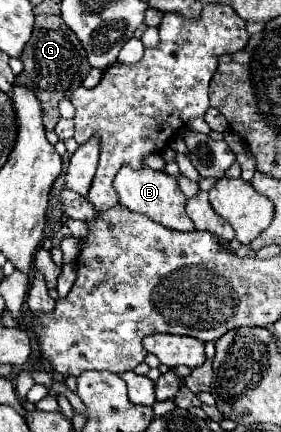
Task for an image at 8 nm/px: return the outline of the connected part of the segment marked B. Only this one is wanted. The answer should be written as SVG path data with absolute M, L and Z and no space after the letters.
M123 166L117 176L115 176L115 192L119 196L119 204L123 204L125 208L129 208L131 212L139 212L139 214L145 214L149 216L153 222L165 226L165 228L173 228L173 230L183 230L183 232L189 232L193 230L195 226L191 224L189 216L185 214L185 204L183 200L185 194L181 192L181 188L177 186L177 178L165 174L165 172L159 172L159 170L151 170L151 168L139 168L139 170L133 170L129 166Z

